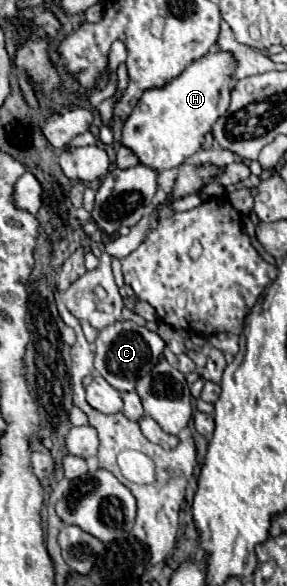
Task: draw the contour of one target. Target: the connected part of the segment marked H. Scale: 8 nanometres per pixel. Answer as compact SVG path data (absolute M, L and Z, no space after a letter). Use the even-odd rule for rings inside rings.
M212 50L206 56L194 60L180 76L172 78L162 88L146 90L132 114L122 126L122 144L132 150L140 164L162 172L186 162L202 148L204 136L214 122L226 112L230 104L230 78L236 68L236 60L230 52Z

